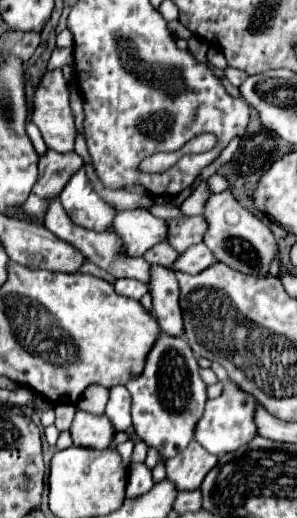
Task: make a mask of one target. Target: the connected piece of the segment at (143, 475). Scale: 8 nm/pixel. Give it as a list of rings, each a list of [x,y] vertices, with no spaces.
[[[131,463],[129,465],[129,479],[127,479],[127,497],[141,497],[153,487],[151,471],[145,463]]]

